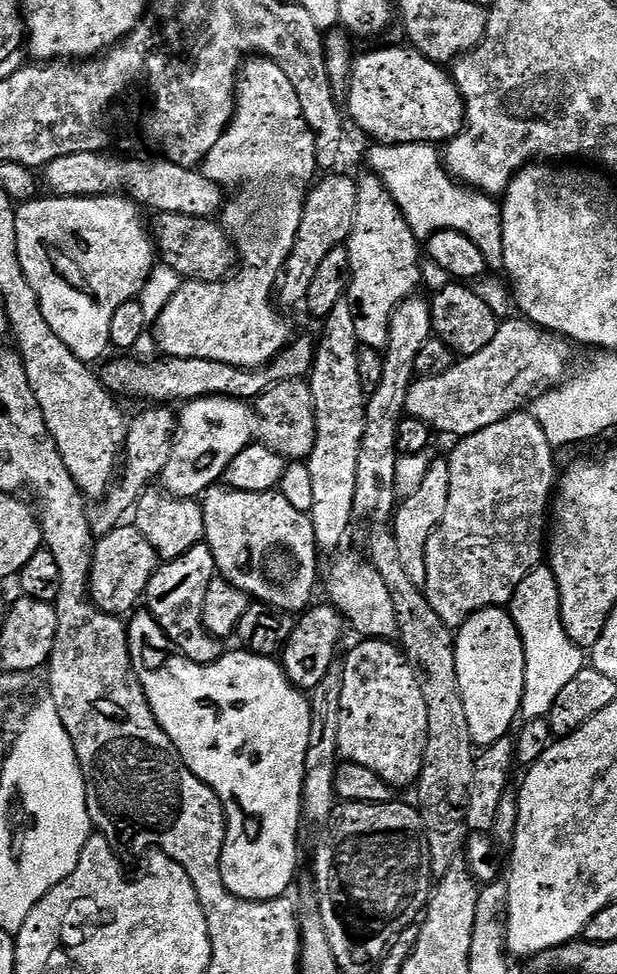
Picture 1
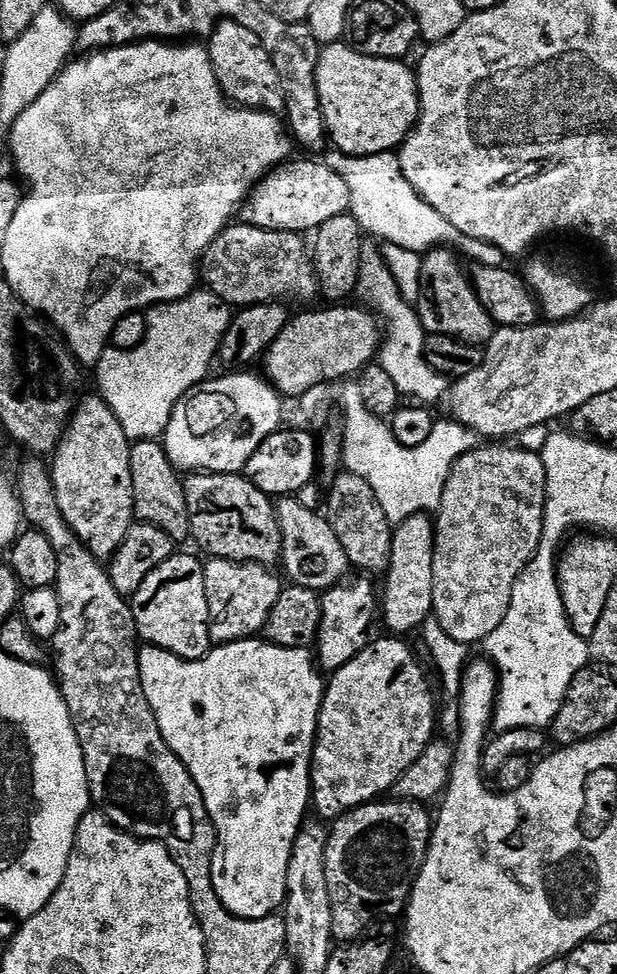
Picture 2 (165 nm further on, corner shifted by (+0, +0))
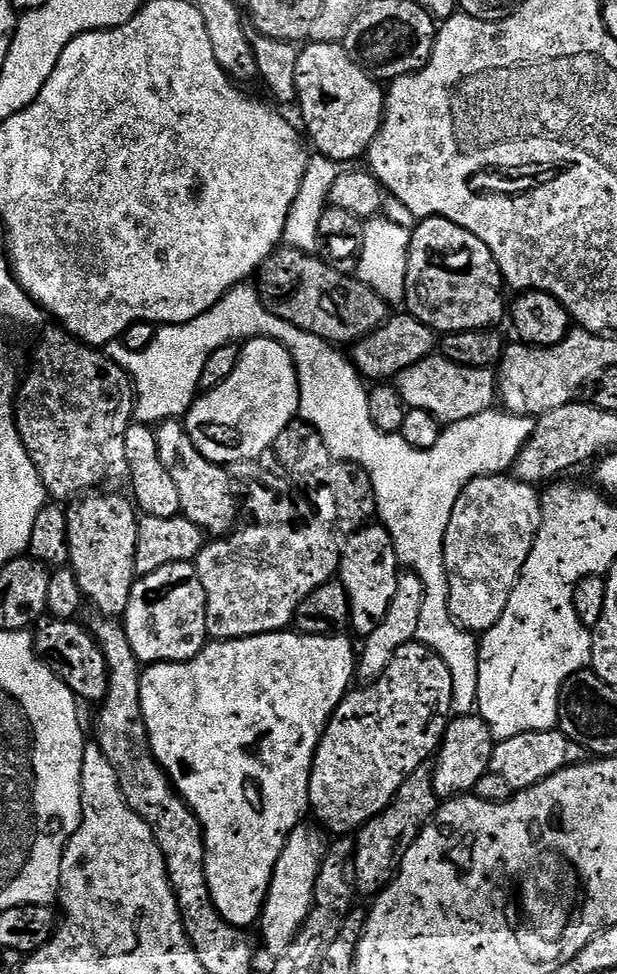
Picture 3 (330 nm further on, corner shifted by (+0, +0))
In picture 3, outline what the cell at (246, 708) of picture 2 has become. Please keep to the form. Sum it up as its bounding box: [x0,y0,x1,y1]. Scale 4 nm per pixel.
[140,630,358,930]

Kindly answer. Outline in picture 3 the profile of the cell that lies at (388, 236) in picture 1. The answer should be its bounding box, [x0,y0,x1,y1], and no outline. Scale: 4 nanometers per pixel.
[394,354,498,425]

